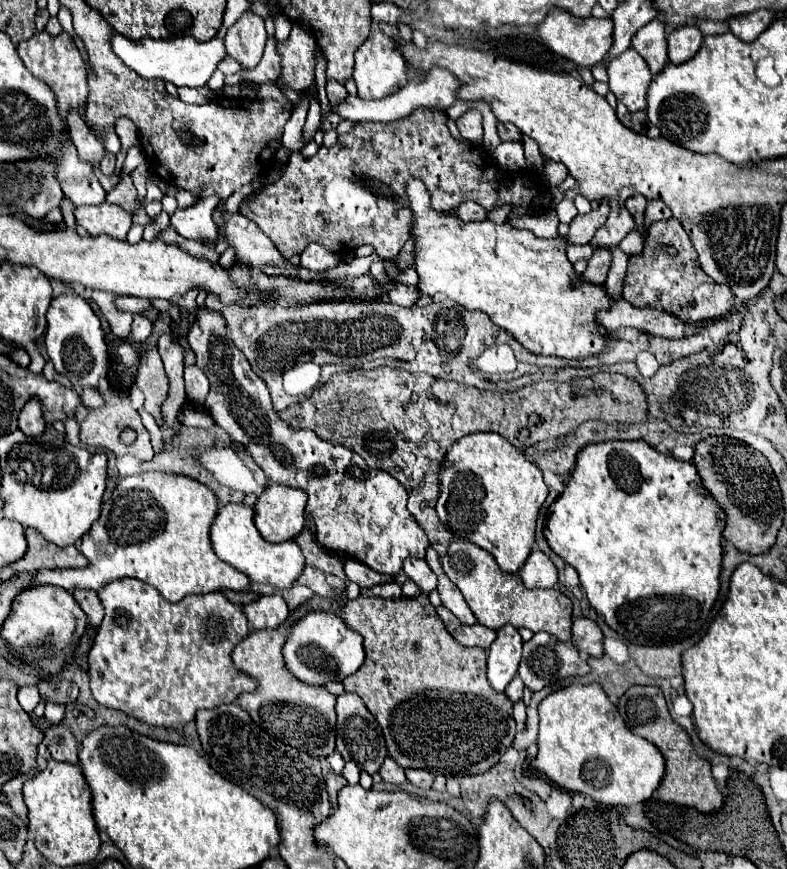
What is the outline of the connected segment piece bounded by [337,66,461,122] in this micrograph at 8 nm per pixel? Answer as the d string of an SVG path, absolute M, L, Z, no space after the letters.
M433 66L425 78L425 82L409 82L405 88L401 88L399 92L395 92L393 96L387 96L383 100L361 100L357 96L349 96L339 108L337 114L341 114L345 120L353 120L353 122L393 122L393 120L401 120L409 114L413 114L417 108L429 108L429 110L439 110L445 112L455 100L457 100L457 92L461 88L461 82L457 80L457 76L453 76L453 72L449 72L447 68L441 66Z

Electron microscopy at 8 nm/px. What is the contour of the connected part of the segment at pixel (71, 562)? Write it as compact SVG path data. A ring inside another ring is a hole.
M35 528L25 530L27 538L27 552L17 562L9 564L17 574L21 572L37 572L43 568L85 568L87 560L85 556L75 548L57 548L55 544L43 540Z

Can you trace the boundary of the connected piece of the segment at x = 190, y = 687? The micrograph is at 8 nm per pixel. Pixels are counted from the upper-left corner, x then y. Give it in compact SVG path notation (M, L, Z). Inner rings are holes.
M125 578L109 582L101 588L99 596L105 606L105 618L89 652L91 690L99 704L121 710L151 726L177 728L191 722L199 708L217 708L235 702L241 692L255 690L255 680L239 672L231 662L231 650L239 642L235 618L241 614L241 638L247 636L247 618L243 616L241 606L231 604L221 592L205 596L189 594L181 602L171 604L157 592L157 588L141 580Z

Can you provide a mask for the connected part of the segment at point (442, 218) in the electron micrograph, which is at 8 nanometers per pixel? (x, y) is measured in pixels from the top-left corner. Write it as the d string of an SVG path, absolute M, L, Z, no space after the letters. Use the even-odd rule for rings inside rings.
M417 178L407 180L407 198L409 208L415 214L413 234L417 236L417 254L415 254L415 270L419 274L419 292L425 296L433 296L437 292L447 294L459 306L467 310L485 312L493 324L513 334L531 354L541 356L557 356L567 360L583 360L589 356L599 356L607 344L607 330L599 326L597 312L609 308L613 298L609 296L605 286L595 282L583 282L583 286L573 286L579 274L573 270L573 264L565 256L565 240L571 244L589 244L597 228L607 220L609 212L592 210L587 214L577 214L569 224L567 238L543 240L537 238L531 230L517 230L511 224L495 224L489 220L483 222L463 222L447 212L435 212L429 204L429 192L425 184Z

